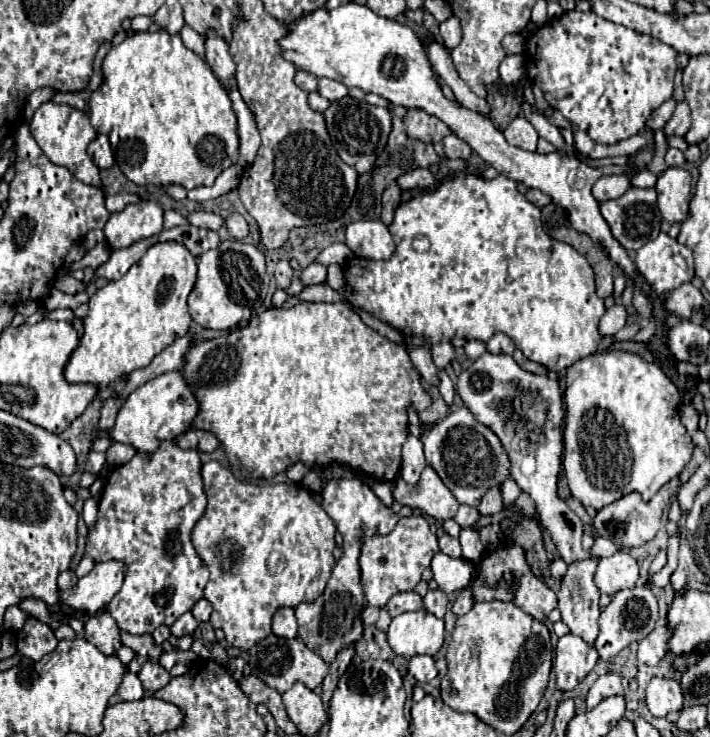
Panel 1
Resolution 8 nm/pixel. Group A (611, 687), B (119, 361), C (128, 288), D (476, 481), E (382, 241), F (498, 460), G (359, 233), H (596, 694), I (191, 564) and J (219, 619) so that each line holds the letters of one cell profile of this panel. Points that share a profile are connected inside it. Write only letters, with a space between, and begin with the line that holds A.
A H
B C
D F
E G
I
J

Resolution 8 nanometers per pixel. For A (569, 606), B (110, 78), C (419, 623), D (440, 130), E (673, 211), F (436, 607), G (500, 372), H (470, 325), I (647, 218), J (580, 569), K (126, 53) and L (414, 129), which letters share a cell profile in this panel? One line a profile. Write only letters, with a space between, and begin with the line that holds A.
A J
B K
C
D L
E
F
G
H
I

